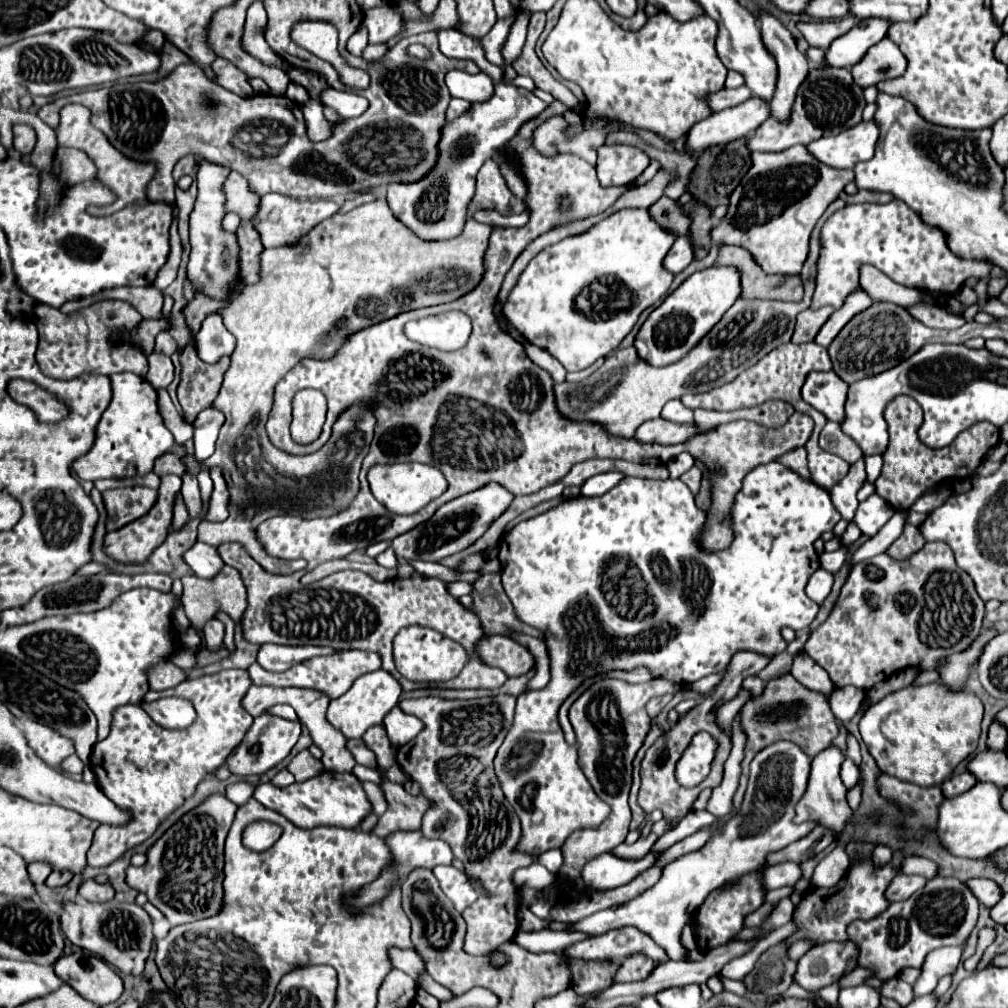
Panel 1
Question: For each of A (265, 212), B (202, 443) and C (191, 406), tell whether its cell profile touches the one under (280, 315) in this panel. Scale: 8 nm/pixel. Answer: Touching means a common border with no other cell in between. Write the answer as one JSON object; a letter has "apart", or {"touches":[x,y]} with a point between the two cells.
{"A":{"touches":[303,234]},"B":{"touches":[219,431]},"C":{"touches":[222,380]}}

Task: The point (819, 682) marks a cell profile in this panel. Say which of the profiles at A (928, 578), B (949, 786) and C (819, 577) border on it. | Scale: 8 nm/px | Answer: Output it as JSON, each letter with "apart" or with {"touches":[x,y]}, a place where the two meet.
{"A":{"touches":[820,666]},"B":"apart","C":"apart"}

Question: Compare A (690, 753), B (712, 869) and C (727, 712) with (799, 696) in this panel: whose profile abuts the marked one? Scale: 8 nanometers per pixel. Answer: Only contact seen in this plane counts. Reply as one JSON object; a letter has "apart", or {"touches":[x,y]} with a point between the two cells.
{"A":"apart","B":{"touches":[759,752]},"C":{"touches":[743,705]}}

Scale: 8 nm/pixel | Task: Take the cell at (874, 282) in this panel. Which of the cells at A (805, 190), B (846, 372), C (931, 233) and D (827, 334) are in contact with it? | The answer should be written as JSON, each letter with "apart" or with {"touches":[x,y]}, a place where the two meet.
{"A":"apart","B":{"touches":[891,302]},"C":{"touches":[887,277]},"D":{"touches":[867,292]}}

